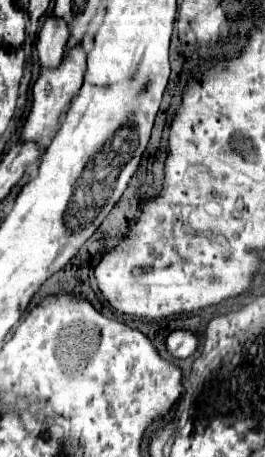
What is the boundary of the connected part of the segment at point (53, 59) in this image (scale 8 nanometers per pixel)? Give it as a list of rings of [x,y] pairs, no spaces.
[[[52,16],[46,18],[44,28],[40,30],[36,42],[40,72],[54,70],[60,64],[64,52],[64,40],[68,40],[68,28],[64,28],[64,22],[54,20]]]

